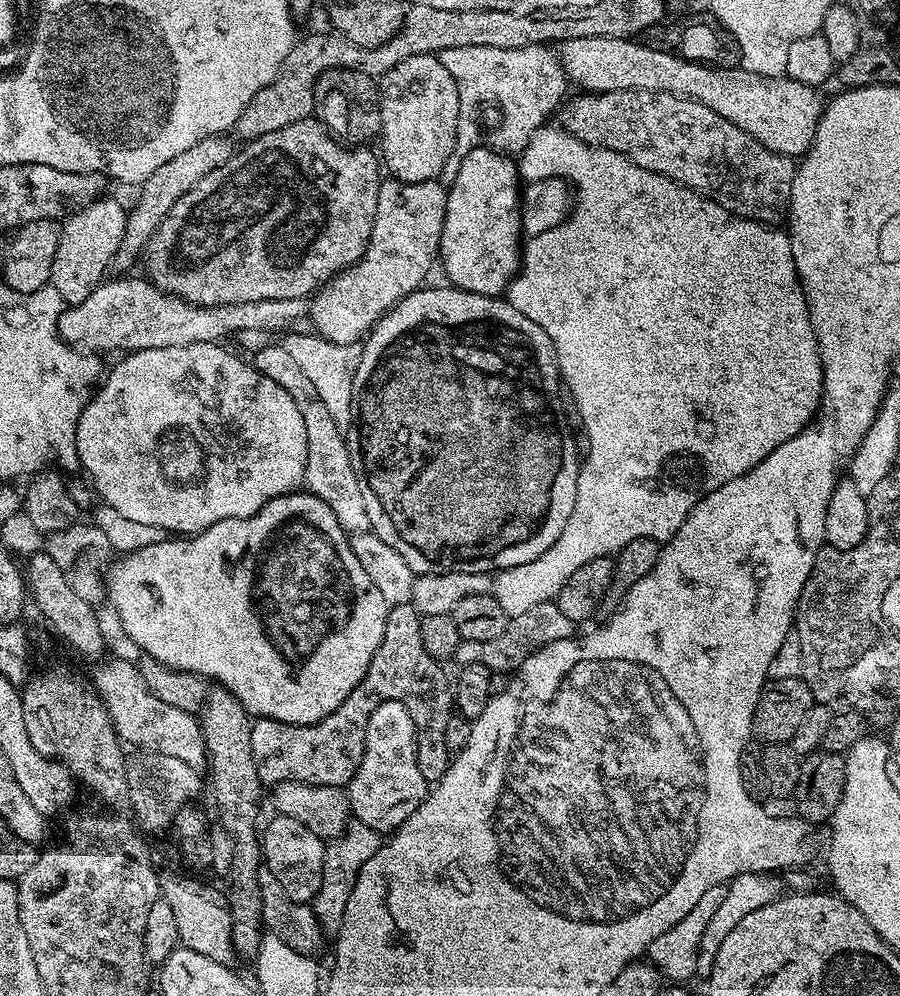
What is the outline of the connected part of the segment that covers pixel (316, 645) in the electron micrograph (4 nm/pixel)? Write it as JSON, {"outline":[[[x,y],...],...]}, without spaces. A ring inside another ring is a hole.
{"outline":[[[307,490],[288,492],[285,496],[274,498],[266,502],[266,506],[262,506],[262,510],[258,510],[253,516],[214,522],[214,526],[187,538],[169,538],[154,542],[154,546],[142,546],[142,550],[123,553],[111,561],[106,572],[106,600],[108,604],[112,603],[125,634],[144,651],[145,657],[152,657],[167,667],[177,668],[178,671],[195,672],[215,682],[234,694],[234,698],[242,702],[248,715],[253,718],[277,720],[287,724],[313,724],[326,718],[334,710],[338,710],[342,702],[346,702],[354,686],[358,686],[358,682],[362,682],[367,674],[370,662],[384,640],[386,614],[390,607],[382,598],[378,586],[370,582],[370,574],[366,574],[362,562],[354,558],[349,533],[345,532],[338,518],[334,518],[334,510],[330,510],[330,506],[322,502],[322,498]]]}

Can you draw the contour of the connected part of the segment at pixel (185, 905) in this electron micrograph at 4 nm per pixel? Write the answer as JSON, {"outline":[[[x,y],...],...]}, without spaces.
{"outline":[[[164,874],[160,876],[160,894],[162,899],[169,903],[174,919],[178,921],[178,938],[183,947],[195,950],[197,954],[203,954],[205,958],[214,958],[214,962],[227,965],[231,965],[237,959],[236,950],[232,946],[230,906],[227,895],[221,889],[219,892],[214,885],[203,884],[200,880],[191,880],[188,876],[166,876]]]}

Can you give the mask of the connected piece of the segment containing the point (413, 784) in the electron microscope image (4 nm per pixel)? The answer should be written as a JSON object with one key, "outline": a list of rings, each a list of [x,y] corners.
{"outline":[[[381,700],[373,707],[368,716],[366,726],[366,746],[362,754],[362,762],[346,785],[348,794],[348,807],[351,815],[359,823],[366,824],[375,832],[391,834],[395,832],[414,810],[428,797],[430,781],[422,778],[422,770],[418,766],[418,754],[416,753],[416,723],[407,706],[401,700]]]}

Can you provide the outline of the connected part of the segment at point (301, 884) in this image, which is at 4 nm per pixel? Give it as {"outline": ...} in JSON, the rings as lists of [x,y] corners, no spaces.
{"outline":[[[273,815],[273,820],[262,828],[262,860],[278,878],[278,886],[294,902],[306,904],[316,899],[322,886],[322,866],[324,865],[325,841],[314,830],[310,830],[298,818]]]}

